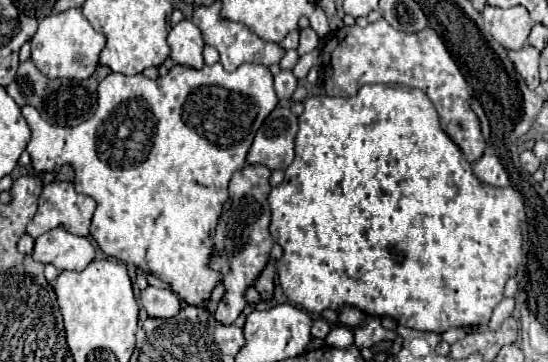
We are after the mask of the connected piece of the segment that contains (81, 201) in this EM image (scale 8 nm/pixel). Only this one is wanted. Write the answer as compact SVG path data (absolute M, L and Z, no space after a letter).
M49 183L43 187L37 203L37 213L27 225L27 235L33 239L65 225L71 233L89 235L93 217L93 199L81 195L71 183Z

